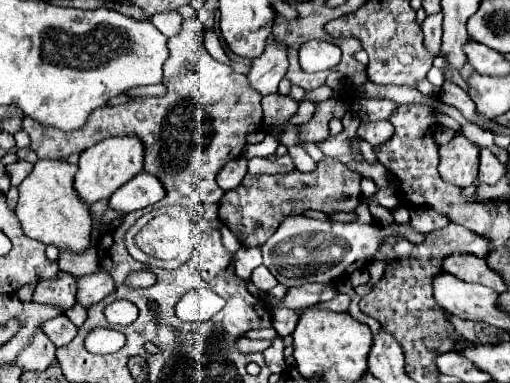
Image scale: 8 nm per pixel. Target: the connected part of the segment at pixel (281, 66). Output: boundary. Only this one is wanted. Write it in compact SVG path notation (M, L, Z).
M270 40L264 52L252 60L252 68L248 72L248 80L252 88L256 88L262 96L278 92L278 84L288 70L288 58L284 52L284 44Z

